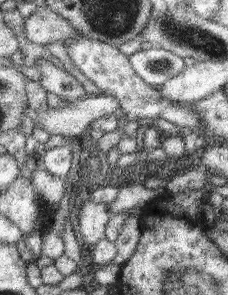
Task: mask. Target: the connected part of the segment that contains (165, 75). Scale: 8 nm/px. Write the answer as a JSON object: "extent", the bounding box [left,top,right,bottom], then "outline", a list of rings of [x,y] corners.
{"extent":[129,47,187,87],"outline":[[[158,47],[132,53],[129,62],[144,82],[154,87],[163,86],[187,67],[184,58]]]}

